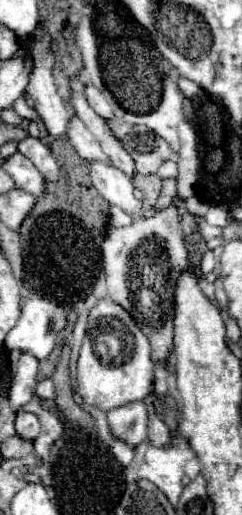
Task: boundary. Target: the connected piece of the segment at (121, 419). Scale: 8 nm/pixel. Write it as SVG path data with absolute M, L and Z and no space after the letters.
M131 402L115 408L107 414L111 434L129 446L137 446L147 440L147 408L143 402Z

